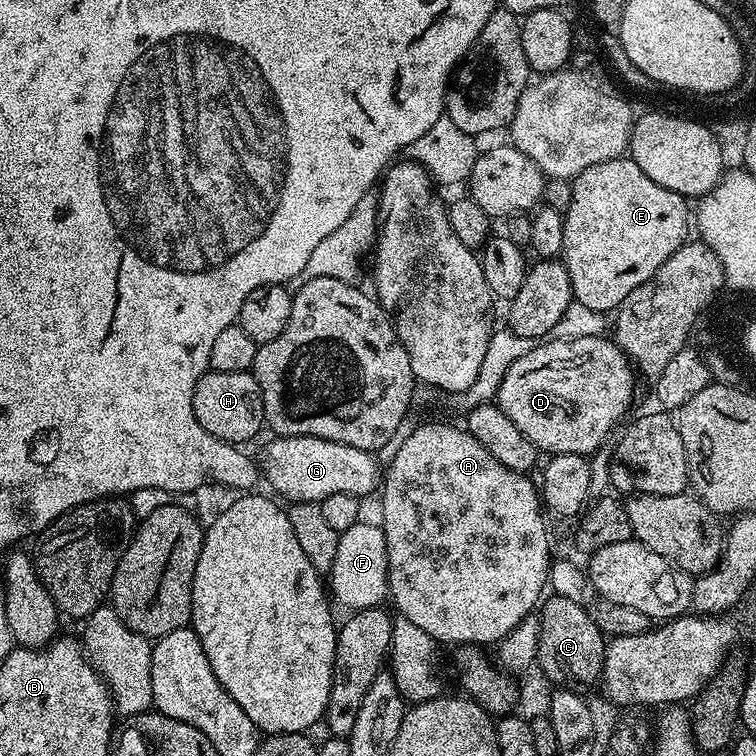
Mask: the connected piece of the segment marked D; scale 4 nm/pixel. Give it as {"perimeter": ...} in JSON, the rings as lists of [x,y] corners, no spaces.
{"perimeter":[[[607,335],[557,339],[537,343],[506,370],[498,403],[506,418],[510,418],[510,422],[514,422],[514,426],[518,426],[518,430],[522,430],[524,437],[541,453],[588,456],[607,441],[604,439],[611,434],[612,427],[627,414],[638,376],[615,339]]]}

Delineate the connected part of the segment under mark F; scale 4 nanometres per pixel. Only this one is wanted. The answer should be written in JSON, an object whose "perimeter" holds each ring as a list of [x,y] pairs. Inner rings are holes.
{"perimeter":[[[361,520],[340,533],[337,553],[328,573],[328,586],[333,596],[351,611],[379,607],[389,595],[388,547],[383,527]]]}

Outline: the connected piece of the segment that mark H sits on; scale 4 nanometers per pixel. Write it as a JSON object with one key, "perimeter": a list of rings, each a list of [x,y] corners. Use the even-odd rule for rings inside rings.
{"perimeter":[[[251,371],[238,374],[203,372],[194,386],[194,418],[214,438],[225,440],[228,444],[243,445],[243,440],[252,440],[265,427],[264,407],[260,387]]]}

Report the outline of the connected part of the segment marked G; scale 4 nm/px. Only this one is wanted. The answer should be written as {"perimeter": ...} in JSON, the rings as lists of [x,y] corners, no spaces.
{"perimeter":[[[276,436],[264,452],[262,476],[268,479],[277,497],[285,496],[285,501],[319,504],[321,500],[330,498],[330,494],[367,498],[372,491],[375,493],[382,480],[382,464],[373,453],[342,442],[313,436]]]}

